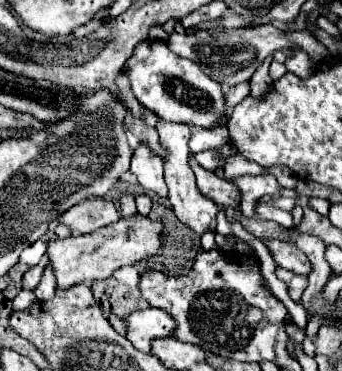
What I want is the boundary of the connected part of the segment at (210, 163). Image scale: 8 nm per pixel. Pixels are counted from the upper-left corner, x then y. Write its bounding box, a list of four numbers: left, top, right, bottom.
[195,151,223,171]

